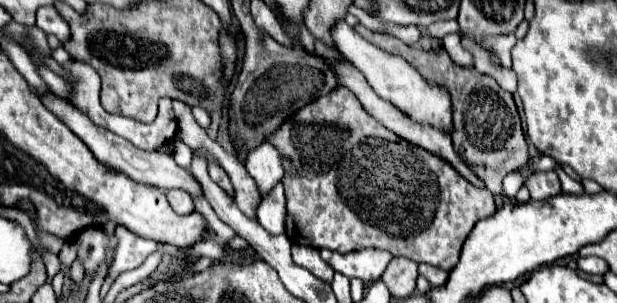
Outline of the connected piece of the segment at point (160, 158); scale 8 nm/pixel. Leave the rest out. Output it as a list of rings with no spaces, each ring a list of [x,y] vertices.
[[[45,91],[39,95],[39,99],[43,101],[43,105],[53,111],[89,149],[91,153],[105,165],[113,167],[113,169],[119,169],[123,173],[127,173],[131,179],[139,181],[139,183],[149,183],[149,185],[157,185],[161,189],[173,189],[173,187],[179,187],[179,189],[185,189],[187,193],[191,195],[199,195],[201,193],[201,187],[199,183],[191,177],[191,173],[187,169],[181,169],[175,165],[173,157],[171,155],[165,155],[165,153],[159,153],[159,151],[139,151],[137,147],[133,147],[127,139],[121,139],[119,135],[113,135],[111,131],[105,131],[103,127],[97,127],[85,113],[77,111],[77,107],[73,107],[69,101],[61,99],[59,95],[55,95],[53,91]]]

